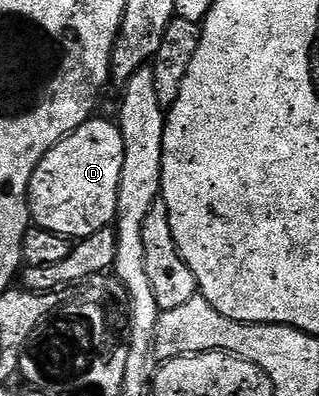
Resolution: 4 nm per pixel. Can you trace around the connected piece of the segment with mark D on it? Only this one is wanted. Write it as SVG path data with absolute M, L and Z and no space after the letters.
M92 119L85 122L81 127L77 127L69 136L60 139L60 141L58 141L37 163L37 167L33 171L31 182L27 188L27 207L30 220L34 222L38 228L44 229L45 231L53 231L57 235L61 235L68 239L82 239L89 235L93 235L97 231L108 228L115 220L117 187L121 183L121 163L125 163L125 143L121 143L121 131L114 120L98 121L98 119Z

